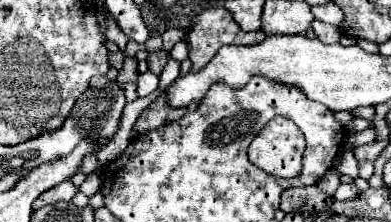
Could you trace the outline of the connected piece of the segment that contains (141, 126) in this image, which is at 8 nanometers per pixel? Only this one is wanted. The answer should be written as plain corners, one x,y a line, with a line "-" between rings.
160,94
160,96
140,114
138,122
134,124
134,132
136,132
136,134
146,134
148,130
158,128
158,126
160,126
162,122
166,122
166,120
178,120
178,118
182,118
182,116
186,114
186,110
188,110
188,108
184,108
184,106
182,106
182,108
170,106
166,94

